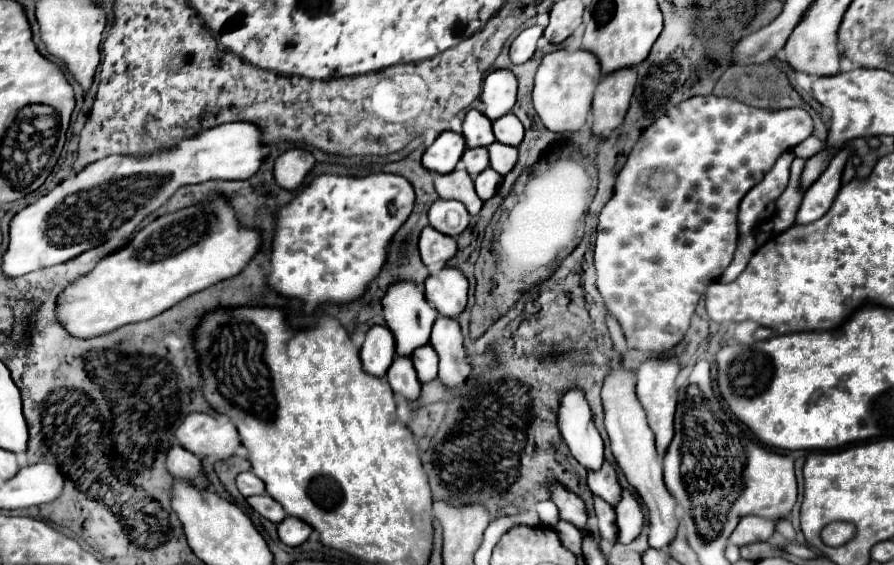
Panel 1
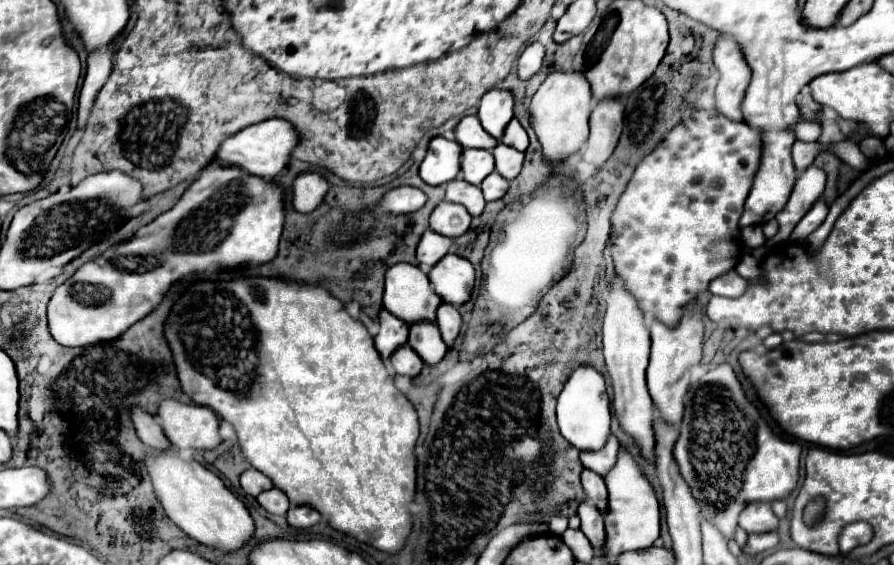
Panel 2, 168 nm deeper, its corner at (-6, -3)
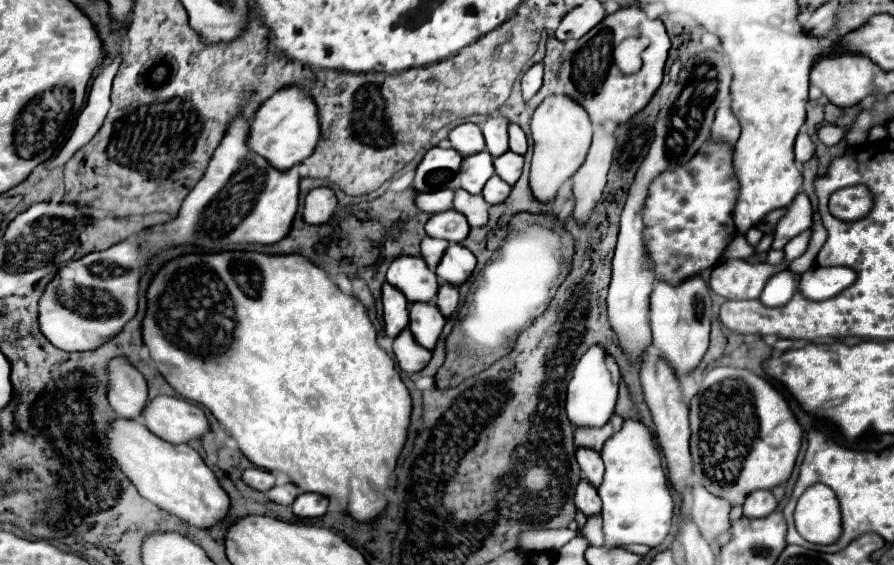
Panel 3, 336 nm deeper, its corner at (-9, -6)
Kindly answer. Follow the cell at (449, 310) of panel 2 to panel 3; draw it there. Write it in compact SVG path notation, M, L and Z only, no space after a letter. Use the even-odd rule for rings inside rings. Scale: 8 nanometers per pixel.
M444 283L444 285L440 287L440 291L438 291L436 305L438 305L440 313L448 319L448 317L456 311L456 307L458 307L458 289Z

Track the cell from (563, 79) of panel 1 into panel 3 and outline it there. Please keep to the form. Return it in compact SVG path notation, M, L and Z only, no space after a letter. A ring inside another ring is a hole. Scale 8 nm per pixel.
M548 95L532 117L532 137L534 137L534 157L530 169L532 193L540 201L554 199L558 187L576 173L584 163L584 157L592 139L592 123L586 109L568 95Z

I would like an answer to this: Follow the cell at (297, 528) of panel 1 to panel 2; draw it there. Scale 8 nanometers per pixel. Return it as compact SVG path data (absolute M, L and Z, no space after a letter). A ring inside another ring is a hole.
M291 506L287 512L287 520L295 528L309 528L309 526L317 524L319 518L321 518L321 514L317 510L313 510L311 506Z

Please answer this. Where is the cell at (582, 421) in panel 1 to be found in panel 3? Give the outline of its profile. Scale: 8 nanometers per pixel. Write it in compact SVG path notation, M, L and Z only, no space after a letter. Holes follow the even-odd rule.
M600 345L590 347L582 359L578 361L574 375L568 383L568 395L566 395L566 415L572 423L572 427L604 427L616 405L618 397L618 383L620 383L620 373L614 357L604 353Z

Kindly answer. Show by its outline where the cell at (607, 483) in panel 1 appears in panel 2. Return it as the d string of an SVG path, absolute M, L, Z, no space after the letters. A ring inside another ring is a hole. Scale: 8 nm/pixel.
M609 434L607 444L601 450L583 450L579 454L579 458L585 468L605 476L613 468L613 464L617 462L617 450L619 450L619 442L613 434Z

